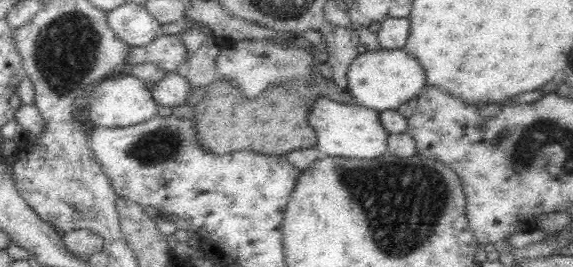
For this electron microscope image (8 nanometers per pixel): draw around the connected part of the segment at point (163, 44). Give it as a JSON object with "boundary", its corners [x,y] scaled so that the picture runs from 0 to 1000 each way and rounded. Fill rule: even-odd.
{"boundary":[[[281,127],[257,169],[229,176],[211,270],[223,270],[222,258],[239,240],[265,236],[293,273],[311,262],[319,228],[323,228],[323,172],[314,139]]]}

